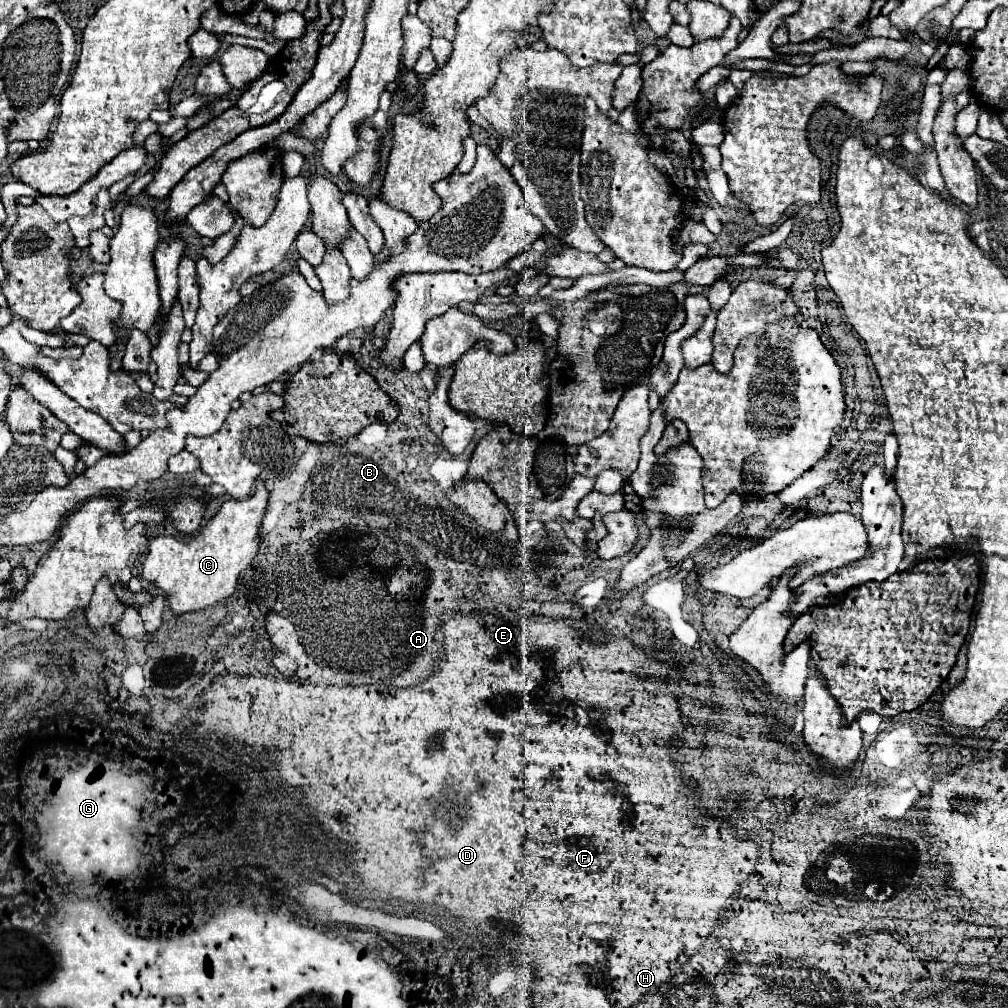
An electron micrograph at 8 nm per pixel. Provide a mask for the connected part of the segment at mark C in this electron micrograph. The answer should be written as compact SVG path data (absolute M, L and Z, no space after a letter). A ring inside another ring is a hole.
M258 482L256 492L244 502L224 502L220 512L192 538L158 536L150 542L142 578L160 588L172 612L196 612L224 602L236 588L240 572L254 560L260 548L258 528L264 518L268 490ZM160 550L160 556L156 554Z

